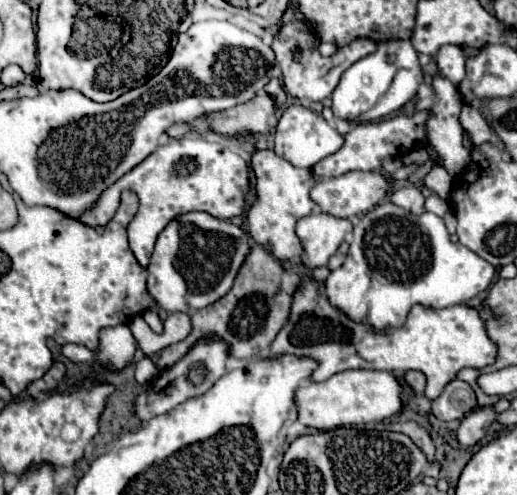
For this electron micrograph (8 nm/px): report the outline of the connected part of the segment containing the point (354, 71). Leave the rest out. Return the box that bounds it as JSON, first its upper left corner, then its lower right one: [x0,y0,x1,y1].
[332,39,422,123]

